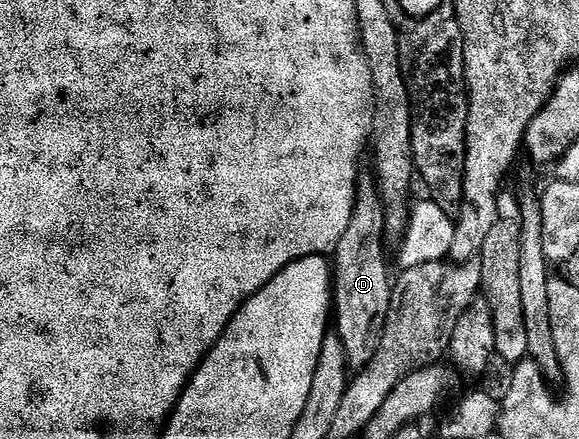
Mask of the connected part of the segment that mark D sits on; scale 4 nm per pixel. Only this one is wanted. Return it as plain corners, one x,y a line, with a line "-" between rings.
360,179
355,194
353,218
349,218
349,230
341,234
341,242
337,242
333,253
333,328
341,342
348,365
355,370
363,369
373,361
373,354
377,354
377,346
381,346
381,334
389,318
393,272
391,276
387,269
387,252
383,249
383,240
385,241
383,199
379,197
374,179

